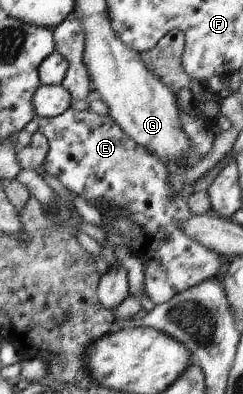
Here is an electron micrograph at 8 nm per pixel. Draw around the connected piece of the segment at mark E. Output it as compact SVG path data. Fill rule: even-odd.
M68 108L64 113L61 113L60 115L57 115L56 117L53 118L43 118L43 117L36 117L35 120L38 123L38 132L43 133L46 136L46 139L49 141L49 150L46 156L46 159L44 160L43 163L43 167L42 169L45 170L46 172L48 172L52 177L55 177L56 179L58 179L58 181L60 181L60 183L62 183L62 185L64 185L64 187L67 187L68 189L70 189L72 195L75 196L80 196L82 198L84 198L86 201L88 201L88 203L90 203L91 205L94 205L99 211L100 213L102 213L103 218L106 222L106 219L108 221L108 223L110 224L110 226L108 227L108 230L104 232L106 233L106 236L108 238L108 242L106 244L112 245L115 249L118 247L126 247L128 250L132 251L132 254L134 254L137 258L140 258L146 265L147 267L147 271L145 273L145 293L149 296L149 298L152 300L152 303L154 303L154 305L158 305L161 303L166 303L167 301L170 301L170 299L174 298L175 295L178 295L180 292L183 292L184 290L190 289L191 287L194 287L196 285L199 285L200 282L203 282L205 279L210 279L210 278L216 278L218 276L216 276L216 273L218 273L218 267L220 267L220 254L216 253L215 251L212 251L210 248L204 247L202 244L199 244L196 240L192 239L192 237L188 236L186 231L184 231L184 227L183 227L183 223L188 221L188 219L190 219L190 207L189 207L189 203L187 202L185 197L182 197L182 195L180 195L179 191L176 191L176 189L171 187L171 179L170 179L170 171L172 170L168 165L166 165L156 154L152 153L151 151L148 151L146 148L143 148L140 144L137 144L135 142L135 140L133 140L131 138L131 136L129 136L127 134L127 132L125 132L123 130L123 128L121 128L119 126L119 124L117 124L115 122L115 120L113 120L111 118L110 115L108 116L100 116L99 114L96 114L90 110L84 110L84 111L78 111L78 110L74 110L72 108ZM176 192L179 192L178 197L174 197L174 199L170 199L170 197L172 197L172 195L174 195ZM102 202L112 202L113 204L118 204L122 209L123 209L123 217L122 218L117 218L116 220L110 220L100 209L99 209L99 205Z

